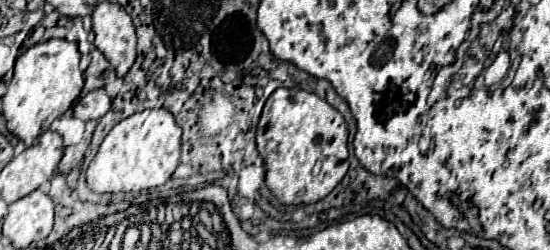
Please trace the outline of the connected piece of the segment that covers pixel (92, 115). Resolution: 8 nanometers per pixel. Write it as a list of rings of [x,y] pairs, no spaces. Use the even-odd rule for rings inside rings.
[[[104,88],[92,90],[84,98],[80,98],[74,106],[74,116],[88,122],[88,120],[100,120],[110,110],[112,96],[106,94]]]

